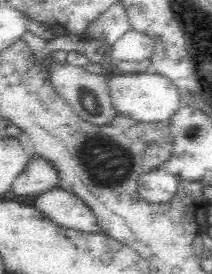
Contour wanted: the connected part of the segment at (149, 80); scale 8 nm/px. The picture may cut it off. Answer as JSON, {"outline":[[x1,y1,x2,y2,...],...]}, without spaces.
{"outline":[[152,70,112,74,109,78,106,78,106,89,108,89,114,110,142,122,168,121,168,118,176,112,176,108,180,104,176,85,172,84,169,78]]}

